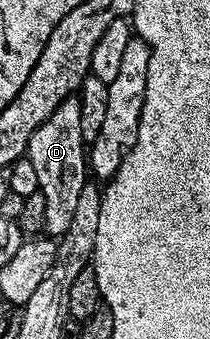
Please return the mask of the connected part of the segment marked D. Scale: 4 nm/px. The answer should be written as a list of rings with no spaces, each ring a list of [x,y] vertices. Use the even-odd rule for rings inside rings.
[[[72,96],[59,105],[29,136],[27,141],[27,159],[37,172],[38,190],[45,196],[44,231],[51,236],[61,236],[73,220],[77,208],[77,199],[81,197],[81,188],[89,182],[89,154],[81,136],[81,112],[78,97]]]

